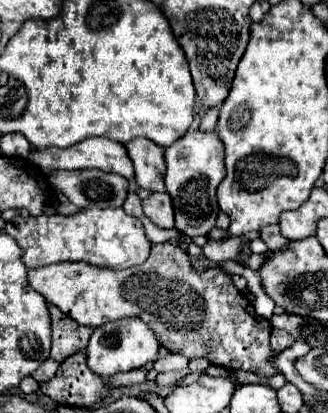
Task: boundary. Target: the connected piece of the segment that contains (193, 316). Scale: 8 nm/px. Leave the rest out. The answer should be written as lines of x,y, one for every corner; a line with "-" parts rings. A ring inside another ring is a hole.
176,243
152,245
150,257
142,265
136,265
132,269
114,271
98,265
88,265
84,261
64,261
48,265
44,269
28,269
28,283
48,303
56,305
62,313
66,313
80,325
100,327
122,317
140,317
152,327
160,345
164,345
172,353
184,353
188,359
206,357
214,365
254,371
260,377
272,377
278,373
272,371
274,351
270,347
270,321
256,315
252,303
232,285
230,277
224,275
224,271
218,271
218,267
210,267
200,273
192,271
188,253
182,251

